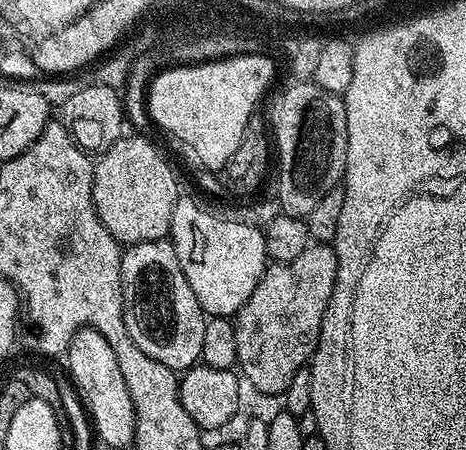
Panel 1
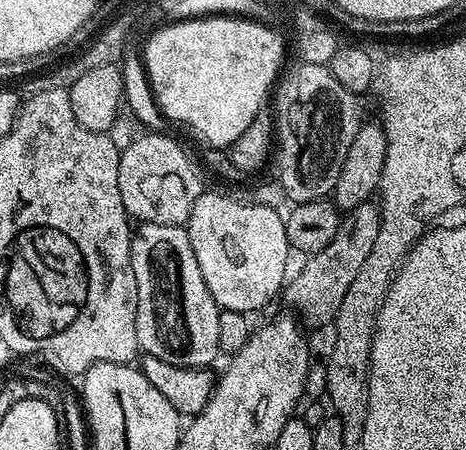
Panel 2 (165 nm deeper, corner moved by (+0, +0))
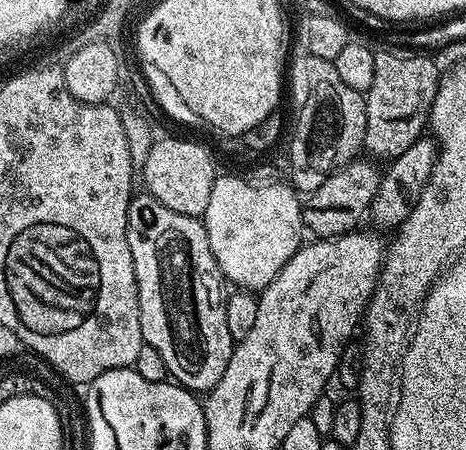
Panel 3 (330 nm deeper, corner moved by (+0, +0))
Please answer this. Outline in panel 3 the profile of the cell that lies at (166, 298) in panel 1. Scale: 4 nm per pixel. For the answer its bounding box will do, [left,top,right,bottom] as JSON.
[128,194,234,394]

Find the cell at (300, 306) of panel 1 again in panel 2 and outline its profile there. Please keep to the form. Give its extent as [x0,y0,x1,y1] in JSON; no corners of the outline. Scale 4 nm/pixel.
[282,202,380,325]

